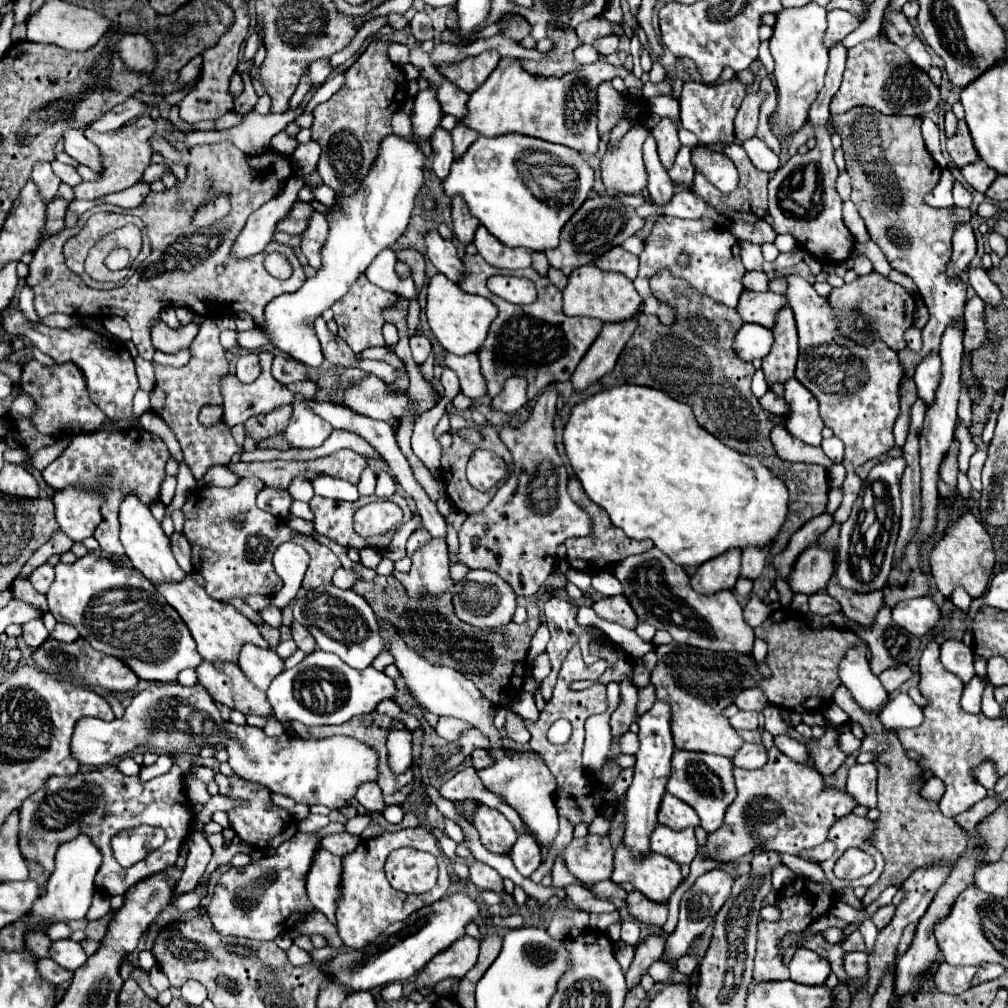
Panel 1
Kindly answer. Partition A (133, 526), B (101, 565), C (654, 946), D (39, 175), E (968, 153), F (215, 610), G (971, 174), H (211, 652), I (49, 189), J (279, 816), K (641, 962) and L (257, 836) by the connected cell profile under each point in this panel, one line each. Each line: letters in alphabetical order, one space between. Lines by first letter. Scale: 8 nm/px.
A
B
C K
D I
E
F H
G
J L

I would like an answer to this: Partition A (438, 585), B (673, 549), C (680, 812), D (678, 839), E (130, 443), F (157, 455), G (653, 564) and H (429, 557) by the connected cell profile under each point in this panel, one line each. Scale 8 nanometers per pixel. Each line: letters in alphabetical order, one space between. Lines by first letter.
A H
B
C
D
E F
G

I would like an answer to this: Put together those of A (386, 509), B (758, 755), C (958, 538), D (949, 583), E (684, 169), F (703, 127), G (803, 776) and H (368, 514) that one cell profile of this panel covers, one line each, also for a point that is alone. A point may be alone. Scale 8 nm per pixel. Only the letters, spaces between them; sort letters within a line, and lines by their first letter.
A H
B
C D
E
F
G

